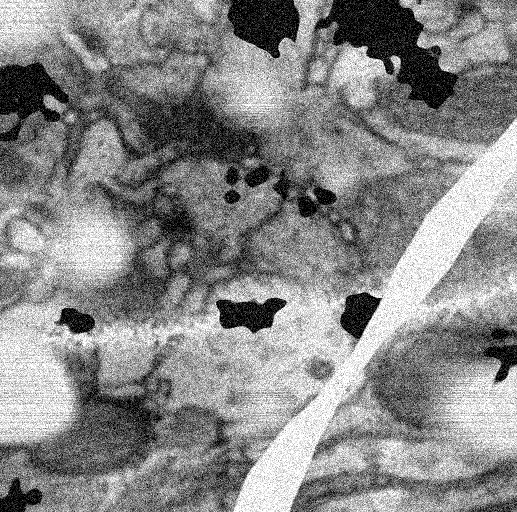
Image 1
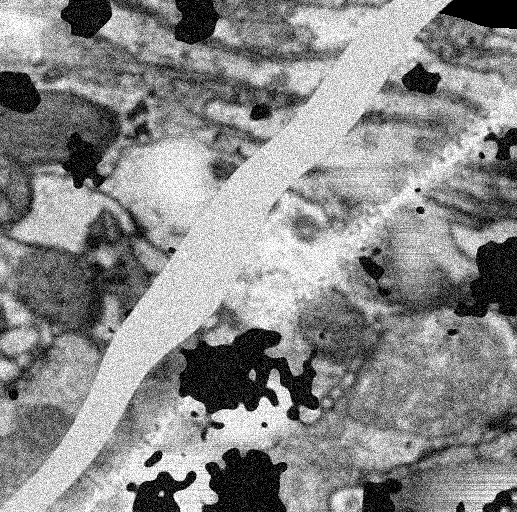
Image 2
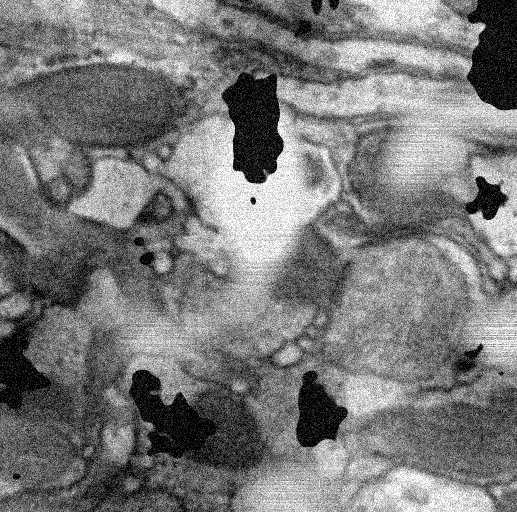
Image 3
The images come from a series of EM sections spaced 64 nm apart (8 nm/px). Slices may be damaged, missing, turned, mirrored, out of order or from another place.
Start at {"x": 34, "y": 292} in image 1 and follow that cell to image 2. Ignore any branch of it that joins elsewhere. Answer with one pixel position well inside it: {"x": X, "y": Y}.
{"x": 12, "y": 312}

